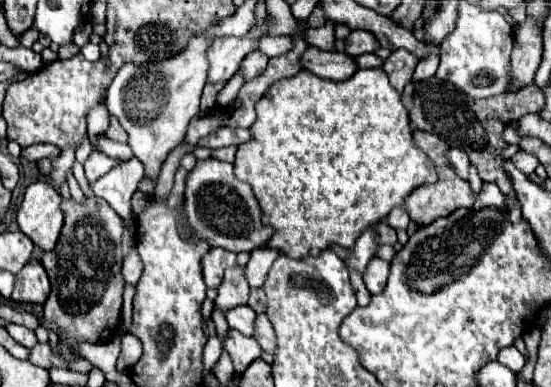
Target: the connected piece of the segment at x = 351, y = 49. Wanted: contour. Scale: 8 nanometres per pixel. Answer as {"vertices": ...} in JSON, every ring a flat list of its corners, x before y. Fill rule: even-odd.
{"vertices":[[353,30,345,40,345,54,349,56,361,56,365,52,375,52,377,48,381,48,379,40,367,30]]}

